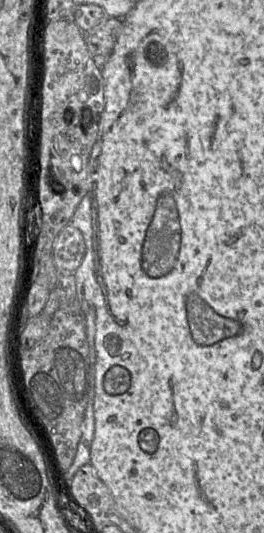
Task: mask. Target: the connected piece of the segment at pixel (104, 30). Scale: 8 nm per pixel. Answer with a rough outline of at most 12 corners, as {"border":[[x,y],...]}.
{"border":[[107,16],[84,32],[87,49],[102,70],[122,30]]}

